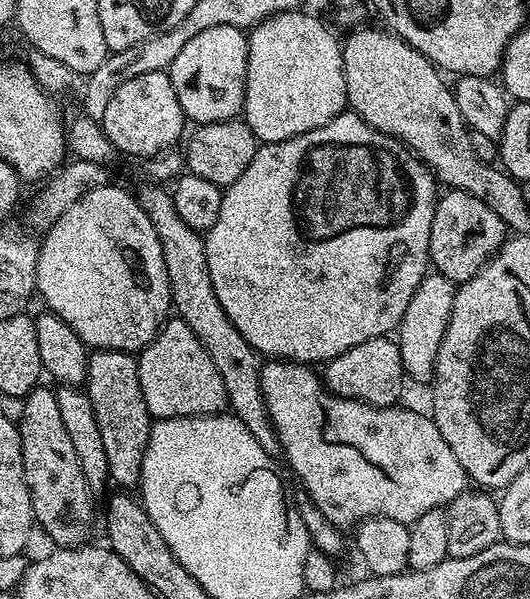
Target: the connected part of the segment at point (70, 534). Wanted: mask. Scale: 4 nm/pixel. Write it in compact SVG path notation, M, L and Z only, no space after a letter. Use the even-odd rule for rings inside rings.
M38 384L24 399L23 416L19 423L21 451L36 525L45 529L54 547L86 545L90 541L89 533L93 530L93 496L83 476L83 468L79 465L79 455L59 416L55 393L44 384Z

